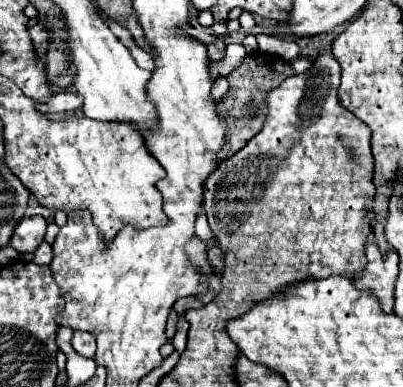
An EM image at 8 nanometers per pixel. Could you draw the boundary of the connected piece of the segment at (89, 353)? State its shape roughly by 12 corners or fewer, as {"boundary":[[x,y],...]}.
{"boundary":[[73,332],[71,346],[81,356],[93,358],[95,336]]}

